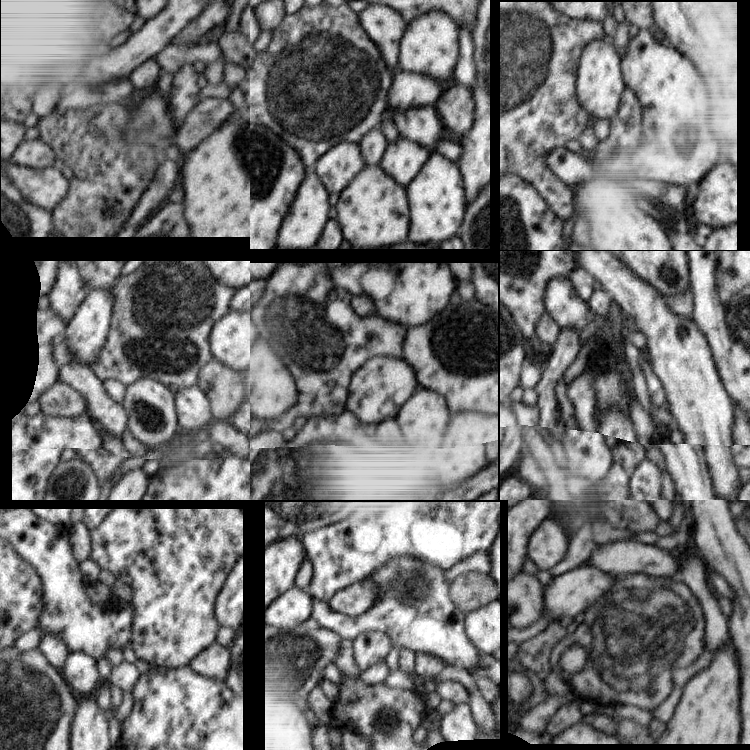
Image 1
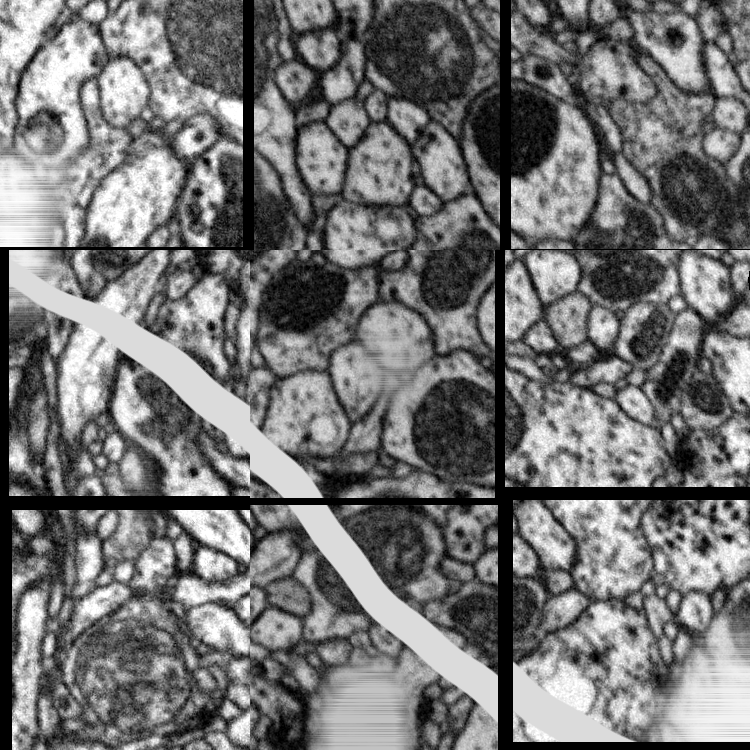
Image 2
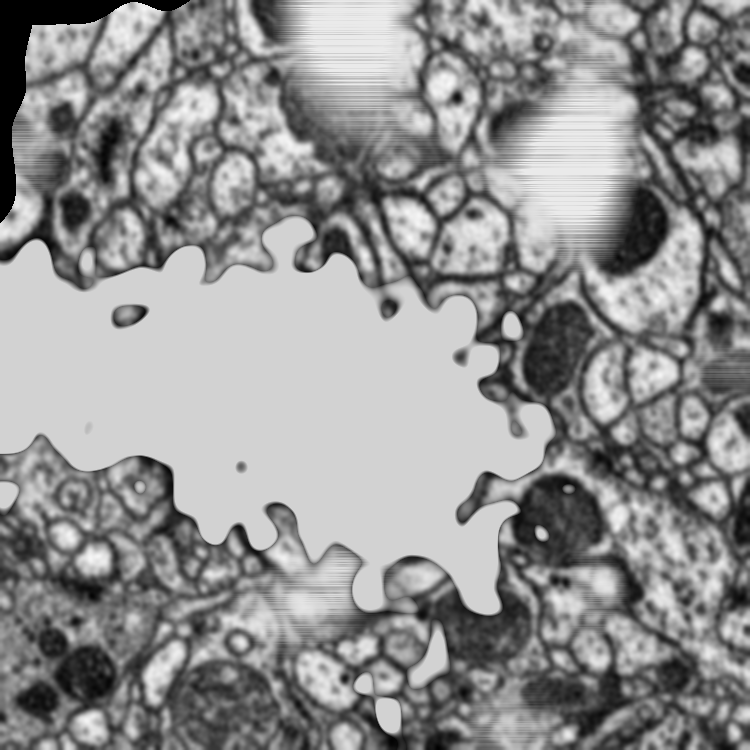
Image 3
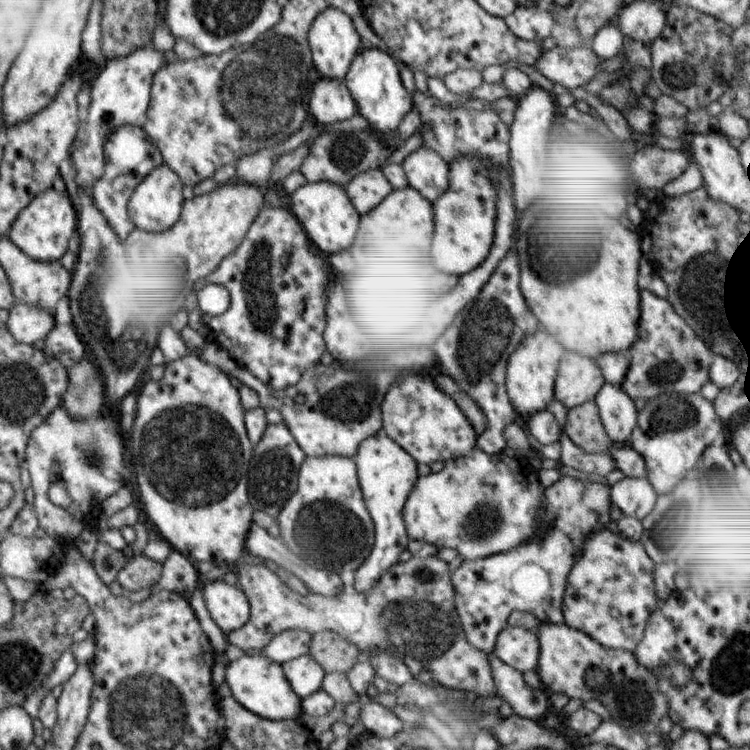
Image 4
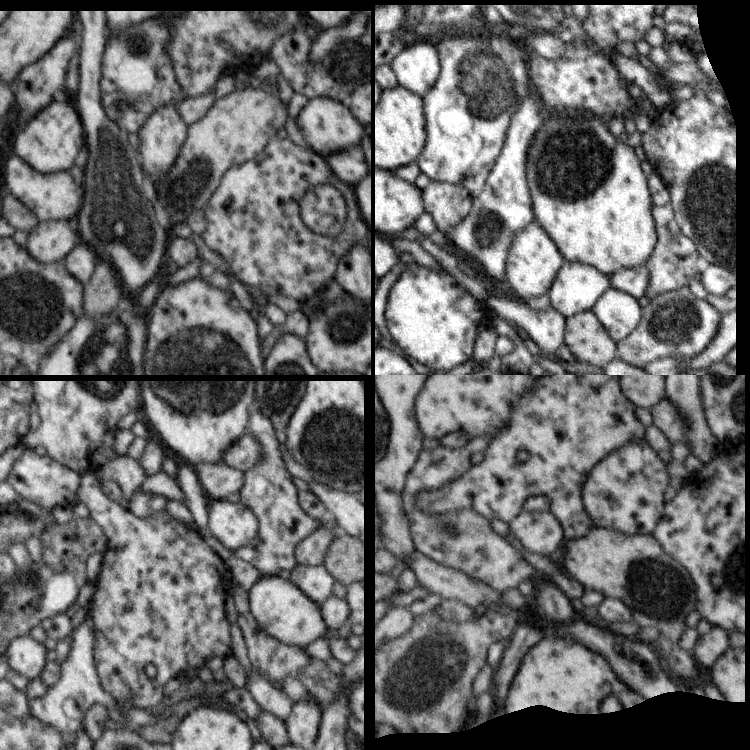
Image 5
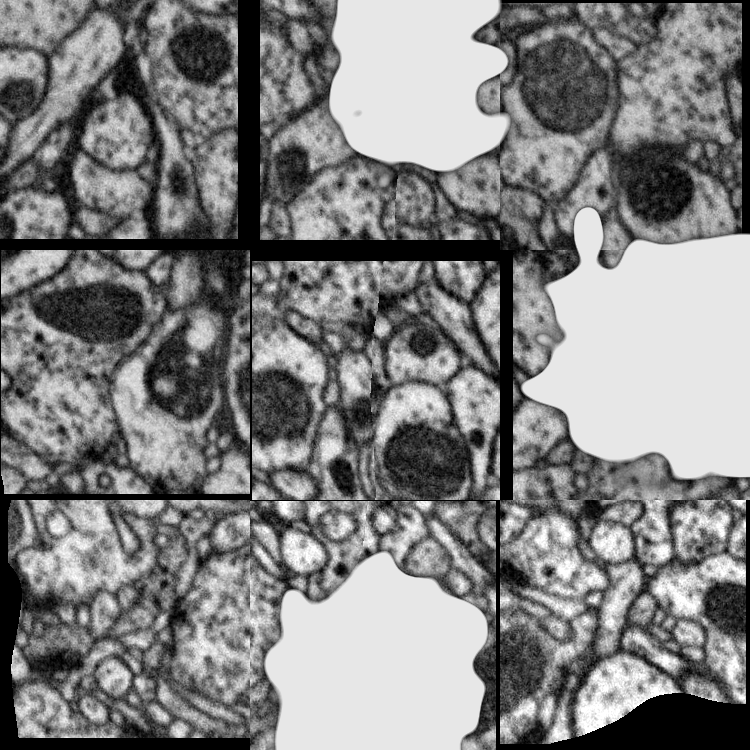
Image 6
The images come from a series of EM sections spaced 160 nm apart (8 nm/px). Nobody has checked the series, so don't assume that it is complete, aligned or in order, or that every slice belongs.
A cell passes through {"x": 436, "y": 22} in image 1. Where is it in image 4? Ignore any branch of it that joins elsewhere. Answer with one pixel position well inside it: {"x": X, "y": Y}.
{"x": 333, "y": 39}

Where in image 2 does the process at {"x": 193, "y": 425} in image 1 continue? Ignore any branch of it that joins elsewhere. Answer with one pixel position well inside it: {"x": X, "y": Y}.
{"x": 603, "y": 327}

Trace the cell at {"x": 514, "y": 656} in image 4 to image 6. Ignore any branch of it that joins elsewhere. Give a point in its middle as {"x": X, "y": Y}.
{"x": 614, "y": 543}

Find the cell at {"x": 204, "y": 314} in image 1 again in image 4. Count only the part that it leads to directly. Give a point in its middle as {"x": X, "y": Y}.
{"x": 669, "y": 358}

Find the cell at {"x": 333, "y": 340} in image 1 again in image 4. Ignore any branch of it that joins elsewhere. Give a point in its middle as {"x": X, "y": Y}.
{"x": 475, "y": 351}

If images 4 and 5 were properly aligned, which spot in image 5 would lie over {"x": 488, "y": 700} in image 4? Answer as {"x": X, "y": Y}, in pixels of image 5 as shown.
{"x": 501, "y": 590}

